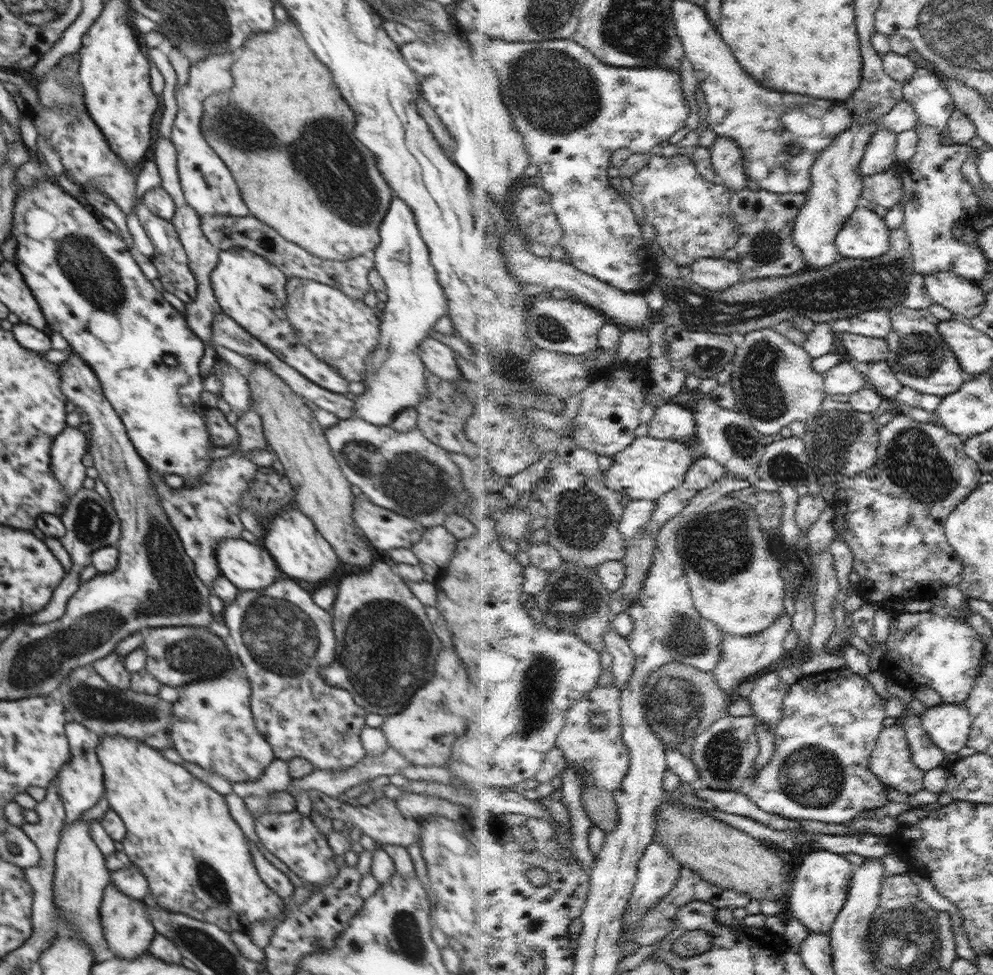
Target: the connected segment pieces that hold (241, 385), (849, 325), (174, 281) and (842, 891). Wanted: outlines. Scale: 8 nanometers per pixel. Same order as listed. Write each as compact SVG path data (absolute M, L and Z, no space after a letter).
M231 365L218 368L214 366L211 374L217 376L217 380L221 380L219 393L240 418L251 403L251 390L247 378Z
M886 309L869 310L867 313L852 318L835 321L838 335L852 332L871 336L877 339L887 339L893 329L892 313Z
M140 203L136 208L136 218L140 220L140 224L148 238L152 241L155 248L151 260L157 268L158 278L160 279L164 290L171 292L184 303L192 302L197 295L197 280L193 272L189 269L189 260L185 253L183 244L180 242L178 233L176 232L171 221L163 220L156 214L153 214L144 203Z
M830 850L810 853L804 858L799 872L792 879L788 897L788 913L796 916L810 933L831 934L836 921L847 905L851 896L852 881L855 880L854 863L846 855Z

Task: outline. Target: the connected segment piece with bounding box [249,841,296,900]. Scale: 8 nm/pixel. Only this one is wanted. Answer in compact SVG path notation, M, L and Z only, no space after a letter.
M249 841L249 844L253 863L264 884L267 884L268 888L271 888L283 900L292 898L296 887L290 879L288 879L286 874L274 867L252 841Z

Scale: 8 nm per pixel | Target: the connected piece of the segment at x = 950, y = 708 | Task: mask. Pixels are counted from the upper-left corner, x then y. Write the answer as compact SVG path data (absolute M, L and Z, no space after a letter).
M941 703L926 708L920 720L922 728L941 753L958 753L967 745L973 718L963 705Z

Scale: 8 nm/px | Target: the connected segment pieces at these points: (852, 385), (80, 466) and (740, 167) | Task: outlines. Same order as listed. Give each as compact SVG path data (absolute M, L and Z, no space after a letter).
M842 362L825 374L828 394L853 395L870 385L866 374L854 364Z
M64 427L52 443L52 470L61 487L64 487L67 498L83 487L87 466L84 466L82 459L88 450L88 435L78 427Z
M719 135L718 142L711 145L714 166L733 192L748 188L747 167L744 152L739 143L727 136Z

